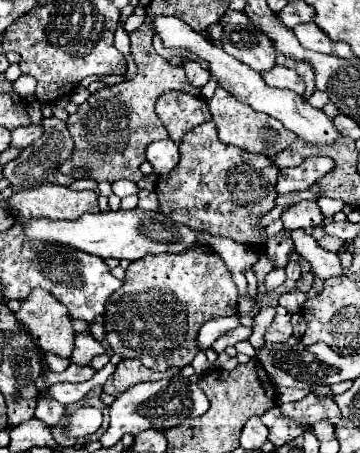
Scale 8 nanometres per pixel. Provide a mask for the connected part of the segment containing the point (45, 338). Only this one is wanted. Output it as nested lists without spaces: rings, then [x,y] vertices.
[[[32,289],[22,301],[16,319],[28,327],[30,337],[44,351],[52,351],[60,357],[70,357],[74,351],[76,331],[70,321],[68,309],[44,289]]]

